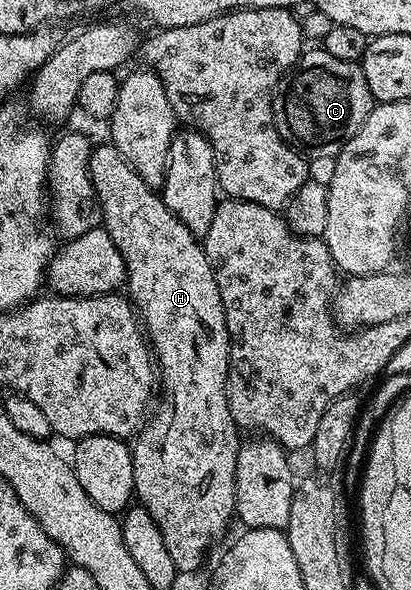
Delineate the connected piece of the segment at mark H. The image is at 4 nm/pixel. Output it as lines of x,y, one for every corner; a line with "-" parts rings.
105,142
94,147
89,156
89,176
93,179
95,200
101,209
101,219
103,226
111,234
115,246
123,254
125,259
125,270
127,273
128,299
134,308
137,309
138,317
147,333
147,339
151,345
151,351
155,357
156,367
159,369
159,380
165,383
165,397
161,400
161,405
148,417
147,423
137,433
132,441
133,449
133,469
135,470
135,482
133,491
139,504
144,507
155,525
159,528
159,533
163,536
164,545
171,554
171,559
177,568
178,573
197,572
201,568
201,563
205,560
205,555
209,552
209,547
224,534
229,528
229,519
234,519
237,510
237,498
235,496
235,466
237,465
237,455
241,449
243,440
239,435
239,429
231,418
229,409
229,335
227,334
227,322
225,321
225,311
223,310
223,298
219,298
219,286
215,282
215,274
211,262
205,253
205,245
191,230
177,220
176,214
167,210
167,206
161,201
160,195
149,184
139,176
139,174
129,165
128,160
112,142

